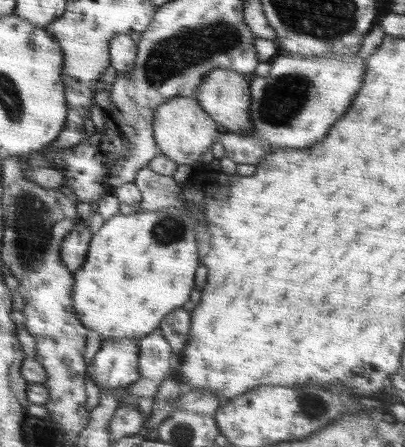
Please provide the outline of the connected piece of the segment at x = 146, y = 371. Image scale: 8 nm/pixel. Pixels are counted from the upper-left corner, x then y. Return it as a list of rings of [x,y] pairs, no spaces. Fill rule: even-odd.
[[[160,328],[139,339],[138,363],[141,377],[154,381],[162,382],[173,373],[173,368],[176,366],[177,360],[172,356],[172,348],[167,339],[161,334]]]

